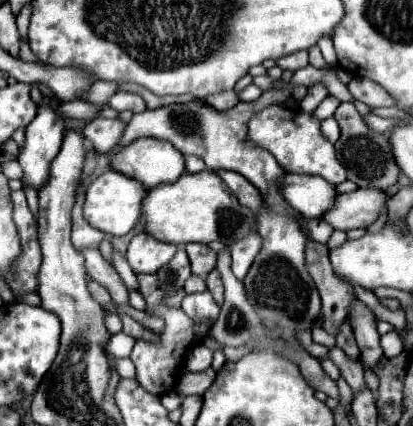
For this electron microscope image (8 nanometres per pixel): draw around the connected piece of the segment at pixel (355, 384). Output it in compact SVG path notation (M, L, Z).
M337 346L329 348L329 360L333 360L337 364L337 368L341 370L341 376L347 380L347 384L353 388L353 392L357 392L359 388L365 386L365 378L363 378L363 364L359 360L351 360L349 356L345 356L345 352Z

